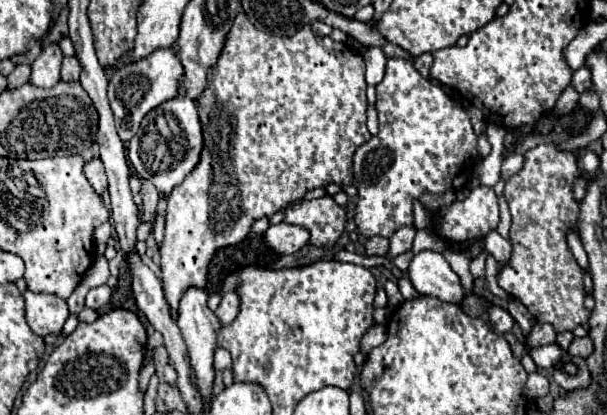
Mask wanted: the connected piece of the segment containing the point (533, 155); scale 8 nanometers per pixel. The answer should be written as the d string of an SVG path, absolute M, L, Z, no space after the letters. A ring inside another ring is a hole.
M541 143L529 149L523 161L523 169L515 173L505 183L505 199L511 211L511 231L509 243L513 247L511 261L499 271L497 283L505 289L511 297L517 297L539 323L551 323L557 333L573 331L577 325L589 327L589 311L583 307L585 291L583 291L583 271L573 259L573 253L567 245L567 233L577 225L579 217L579 201L573 197L573 183L579 177L577 157L573 151L563 151L555 143Z

